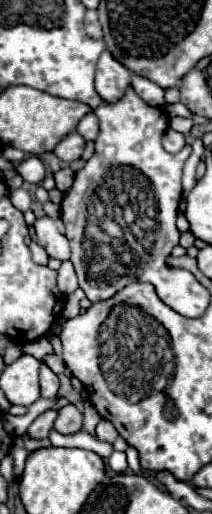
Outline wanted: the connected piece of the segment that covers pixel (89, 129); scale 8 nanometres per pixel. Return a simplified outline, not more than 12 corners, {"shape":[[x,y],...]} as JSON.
{"shape":[[94,112],[80,120],[78,130],[86,140],[98,136],[98,118]]}

